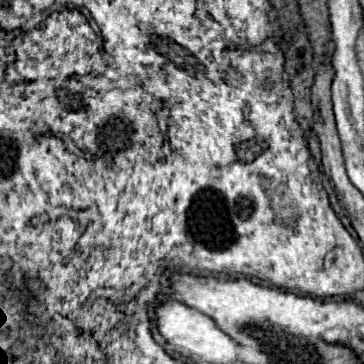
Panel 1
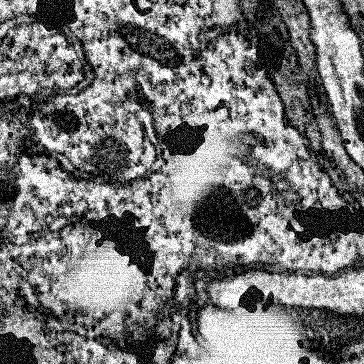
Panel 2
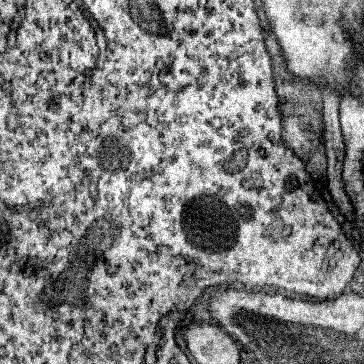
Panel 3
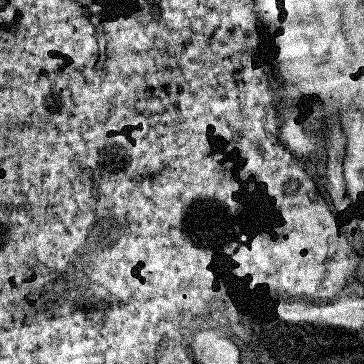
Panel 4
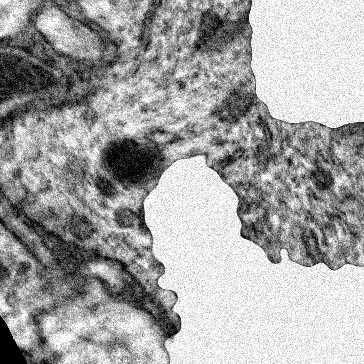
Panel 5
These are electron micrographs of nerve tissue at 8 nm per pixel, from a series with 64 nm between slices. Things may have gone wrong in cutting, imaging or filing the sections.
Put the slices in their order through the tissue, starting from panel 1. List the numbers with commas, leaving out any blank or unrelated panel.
1, 2, 3, 4, 5

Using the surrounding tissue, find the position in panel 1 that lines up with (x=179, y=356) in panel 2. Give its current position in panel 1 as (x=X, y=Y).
(x=132, y=351)

